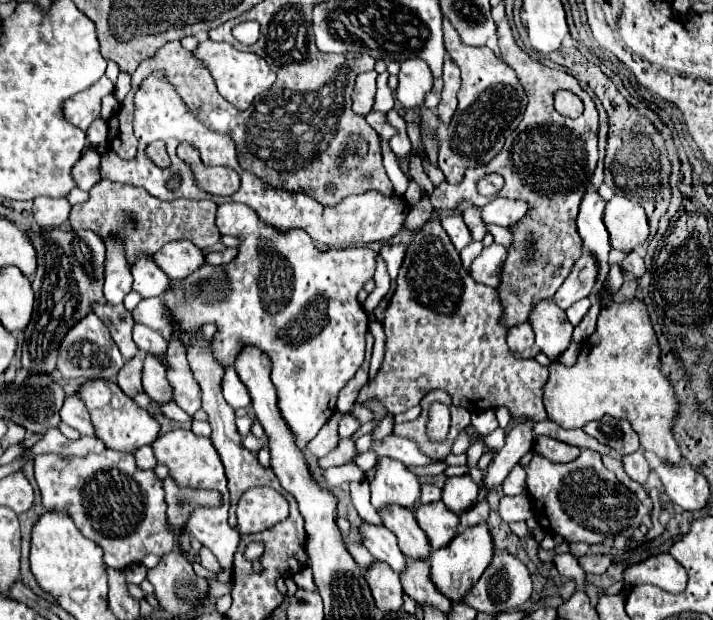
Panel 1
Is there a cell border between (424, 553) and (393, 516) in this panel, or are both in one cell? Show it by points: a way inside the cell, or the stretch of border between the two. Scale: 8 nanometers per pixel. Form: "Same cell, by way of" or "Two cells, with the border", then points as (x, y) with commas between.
Same cell, by way of (406, 535)

